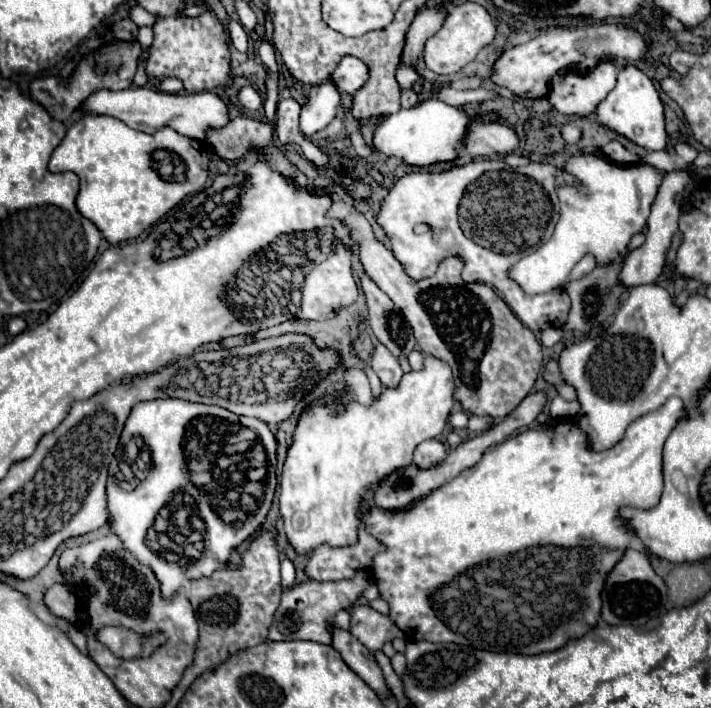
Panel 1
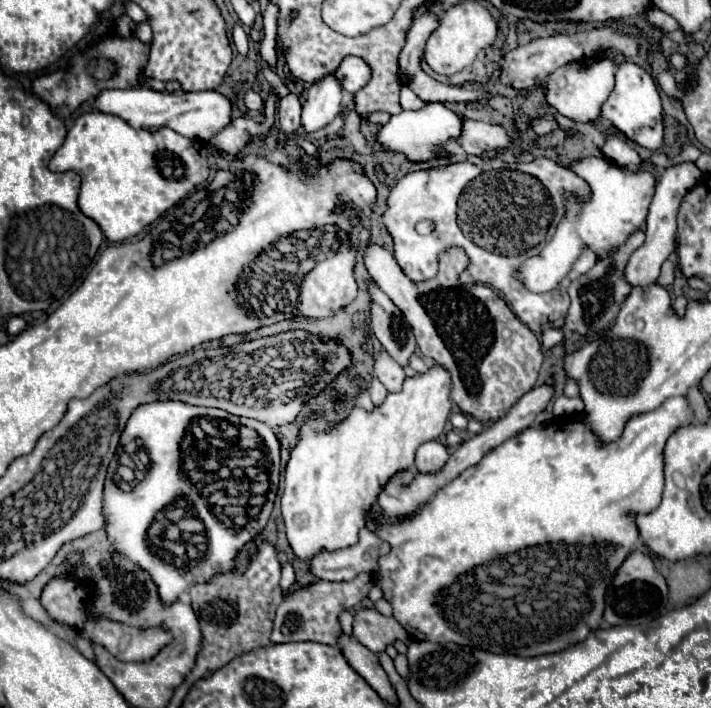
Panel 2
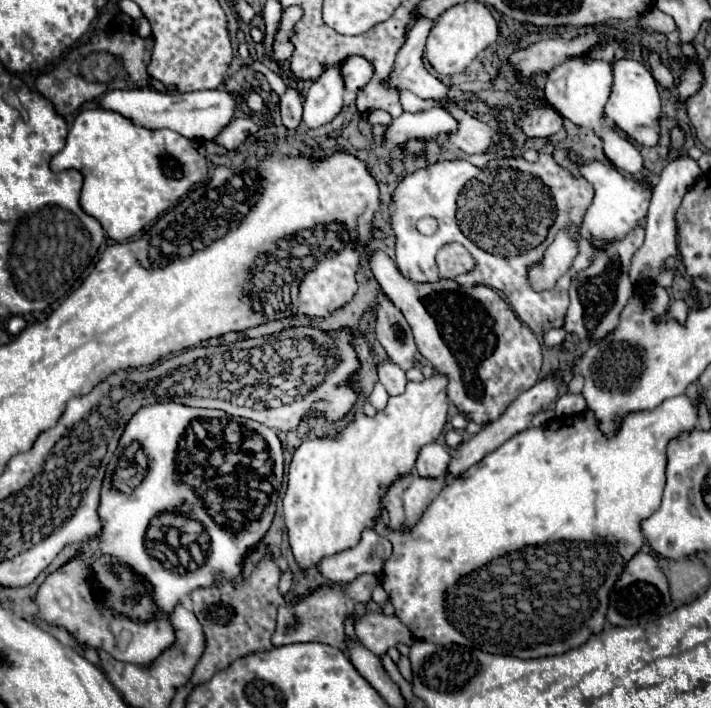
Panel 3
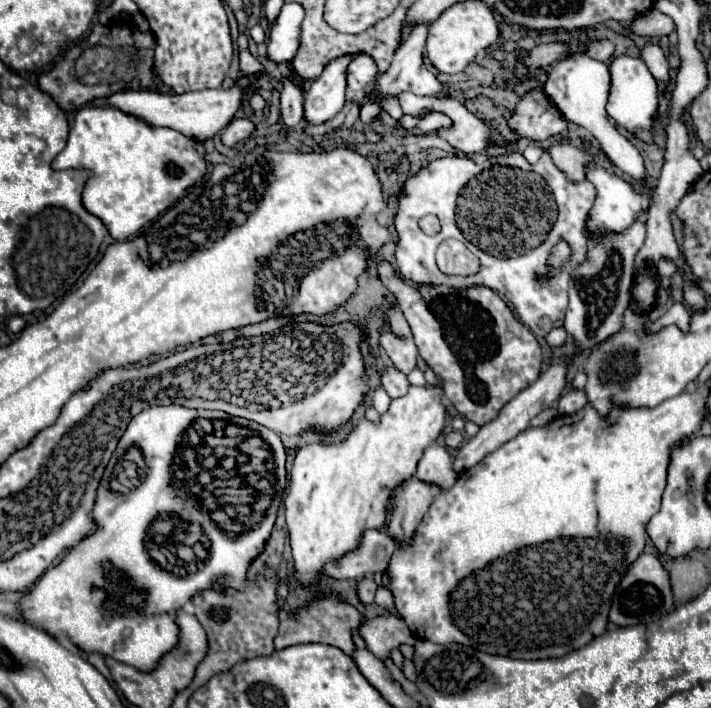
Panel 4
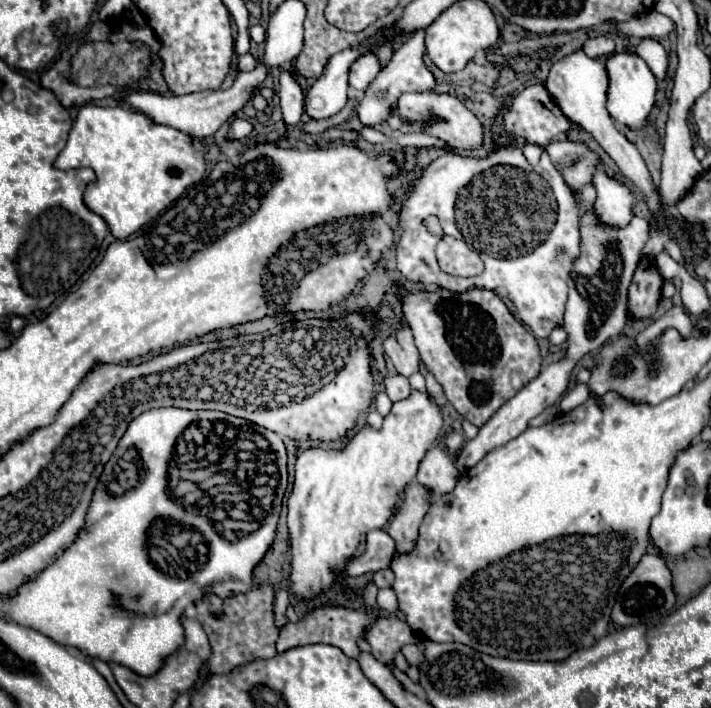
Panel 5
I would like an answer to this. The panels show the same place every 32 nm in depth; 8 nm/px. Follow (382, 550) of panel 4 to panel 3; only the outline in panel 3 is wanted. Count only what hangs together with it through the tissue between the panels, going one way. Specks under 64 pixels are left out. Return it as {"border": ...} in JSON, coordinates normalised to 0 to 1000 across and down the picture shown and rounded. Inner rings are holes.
{"border":[[[512,749],[504,771],[453,791],[447,805],[470,822],[498,819],[509,811],[534,811],[549,782],[551,768],[543,757],[529,749]]]}

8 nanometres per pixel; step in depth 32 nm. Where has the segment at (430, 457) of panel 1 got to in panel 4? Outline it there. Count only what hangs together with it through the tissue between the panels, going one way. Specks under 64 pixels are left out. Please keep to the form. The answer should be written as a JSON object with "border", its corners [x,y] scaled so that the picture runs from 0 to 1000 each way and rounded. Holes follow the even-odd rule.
{"border":[[[608,627],[596,636],[596,644],[588,655],[588,667],[585,675],[591,681],[616,686],[619,692],[630,692],[639,686],[639,681],[644,678],[644,669],[636,658],[636,644],[633,638],[619,630],[619,627]]]}

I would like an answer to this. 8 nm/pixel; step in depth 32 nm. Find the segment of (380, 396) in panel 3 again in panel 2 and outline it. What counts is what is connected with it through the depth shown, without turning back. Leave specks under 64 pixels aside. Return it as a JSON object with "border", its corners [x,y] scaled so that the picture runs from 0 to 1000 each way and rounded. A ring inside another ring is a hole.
{"border":[[[523,537],[523,548],[520,548],[520,559],[523,559],[523,568],[529,571],[529,573],[537,573],[540,571],[540,565],[543,565],[543,556],[546,556],[546,551],[534,542],[534,537]]]}

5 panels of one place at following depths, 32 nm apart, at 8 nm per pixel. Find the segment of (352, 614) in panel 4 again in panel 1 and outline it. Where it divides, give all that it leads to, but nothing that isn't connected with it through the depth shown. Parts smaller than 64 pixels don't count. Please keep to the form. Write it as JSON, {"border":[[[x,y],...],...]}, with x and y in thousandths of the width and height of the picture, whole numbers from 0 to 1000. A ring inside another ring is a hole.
{"border":[[[504,808],[495,819],[478,822],[442,822],[433,819],[422,828],[397,836],[397,850],[385,867],[385,879],[380,884],[380,904],[439,904],[450,910],[467,910],[470,870],[478,862],[495,859],[515,833],[515,808]]]}

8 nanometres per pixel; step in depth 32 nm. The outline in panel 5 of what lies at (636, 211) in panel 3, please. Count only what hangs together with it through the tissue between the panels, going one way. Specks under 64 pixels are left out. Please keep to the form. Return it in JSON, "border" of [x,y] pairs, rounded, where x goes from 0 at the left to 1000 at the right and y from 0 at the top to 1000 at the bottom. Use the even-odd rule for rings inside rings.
{"border":[[[841,243],[833,251],[841,280],[838,280],[838,302],[844,311],[850,311],[858,319],[878,319],[892,302],[892,280],[886,268],[869,257],[866,251],[858,251],[852,243]]]}

